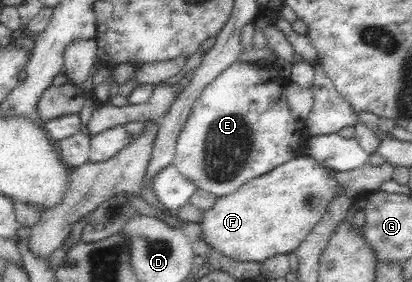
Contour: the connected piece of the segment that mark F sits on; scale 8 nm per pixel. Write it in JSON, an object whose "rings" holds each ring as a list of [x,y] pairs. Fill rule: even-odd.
{"rings":[[[302,155],[282,163],[268,173],[252,179],[246,185],[240,187],[236,193],[230,193],[226,197],[217,198],[214,207],[210,211],[204,211],[200,225],[202,235],[210,247],[222,252],[237,261],[250,261],[262,264],[273,255],[287,254],[295,249],[306,239],[314,225],[320,223],[328,207],[336,197],[342,197],[348,193],[348,187],[338,182],[334,172],[329,167],[318,163],[308,155]]]}

